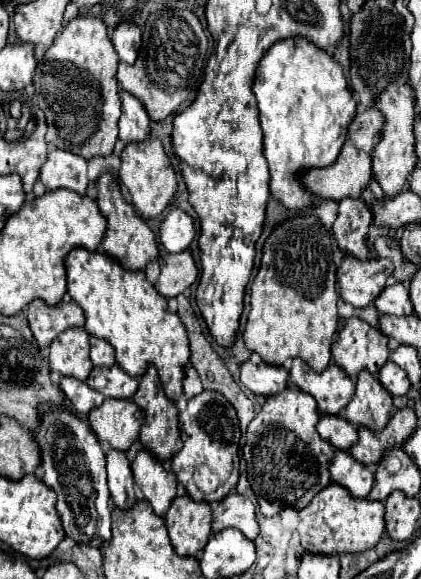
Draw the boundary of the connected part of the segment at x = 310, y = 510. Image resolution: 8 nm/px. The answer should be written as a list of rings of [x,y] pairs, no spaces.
[[[331,483],[313,501],[299,511],[297,533],[301,537],[301,547],[307,553],[319,555],[343,555],[343,553],[363,553],[379,543],[383,537],[383,503],[369,499],[355,499],[349,493]]]

